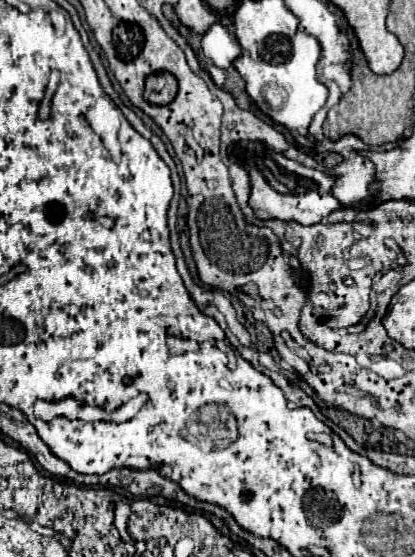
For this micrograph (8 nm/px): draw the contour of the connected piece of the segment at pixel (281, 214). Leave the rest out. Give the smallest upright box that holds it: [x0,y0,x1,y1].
[228,142,342,226]

